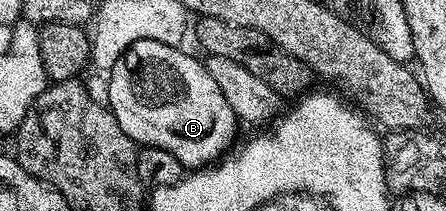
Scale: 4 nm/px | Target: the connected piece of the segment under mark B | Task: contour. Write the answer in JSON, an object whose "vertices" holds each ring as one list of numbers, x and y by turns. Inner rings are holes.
{"vertices":[[139,39,124,46,122,53,125,54,108,70,110,101,107,108,113,112,123,132,138,146,171,151,186,170,200,171,214,164,234,144,239,118,223,97,219,84,208,73,206,62,196,61,191,54,177,48,181,47,155,39]]}

